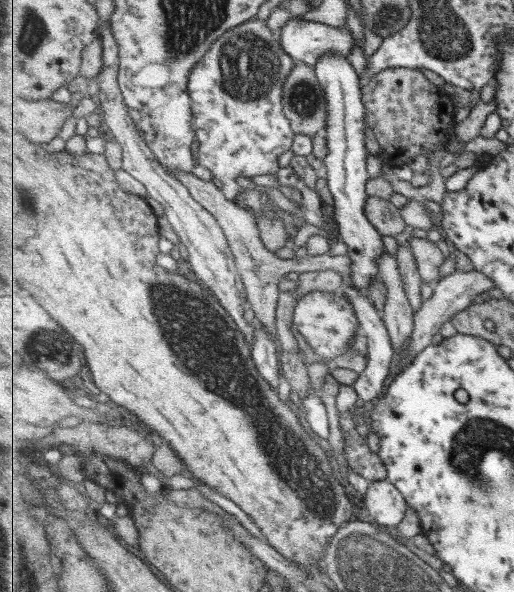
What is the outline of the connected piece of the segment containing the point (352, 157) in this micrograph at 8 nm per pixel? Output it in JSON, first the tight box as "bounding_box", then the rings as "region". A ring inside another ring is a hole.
{"bounding_box":[314,54,386,291],"region":[[[326,54],[314,66],[324,88],[328,106],[328,125],[324,132],[327,141],[327,154],[323,159],[327,169],[327,184],[336,202],[333,216],[338,222],[339,240],[347,245],[347,255],[352,258],[352,282],[358,290],[367,291],[372,280],[379,281],[380,258],[386,252],[384,240],[377,227],[365,213],[369,197],[367,182],[369,147],[366,146],[366,107],[363,101],[363,88],[359,74],[346,56]]]}

